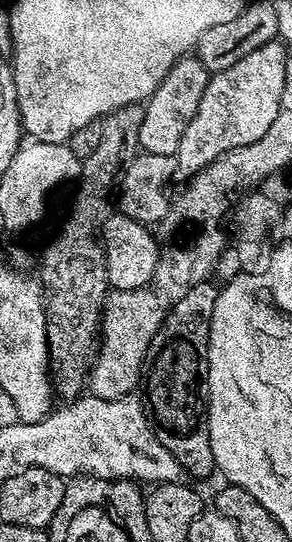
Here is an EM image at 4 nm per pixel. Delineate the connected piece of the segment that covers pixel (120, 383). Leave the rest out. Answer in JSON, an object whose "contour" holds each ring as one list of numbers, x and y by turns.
{"contour":[[152,288,114,289,105,296,105,312,101,323,100,336,103,340,89,366,87,389,99,399,119,399,130,396,133,389,142,384,147,347,155,339,155,331,163,323,167,305,162,294]]}

